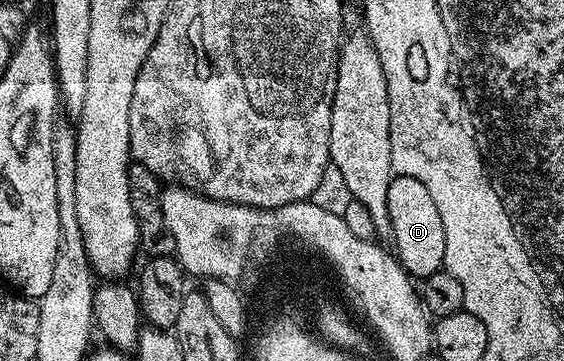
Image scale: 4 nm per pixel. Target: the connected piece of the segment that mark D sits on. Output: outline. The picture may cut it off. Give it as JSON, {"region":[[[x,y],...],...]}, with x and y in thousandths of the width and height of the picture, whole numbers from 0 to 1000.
{"region":[[[699,488],[686,526],[686,584],[691,590],[693,665],[697,662],[697,679],[704,687],[700,712],[720,759],[732,773],[752,773],[757,762],[784,753],[789,731],[785,607],[778,607],[778,582],[771,573],[771,551],[764,551],[757,518],[750,518],[750,507],[743,507],[743,496]]]}

